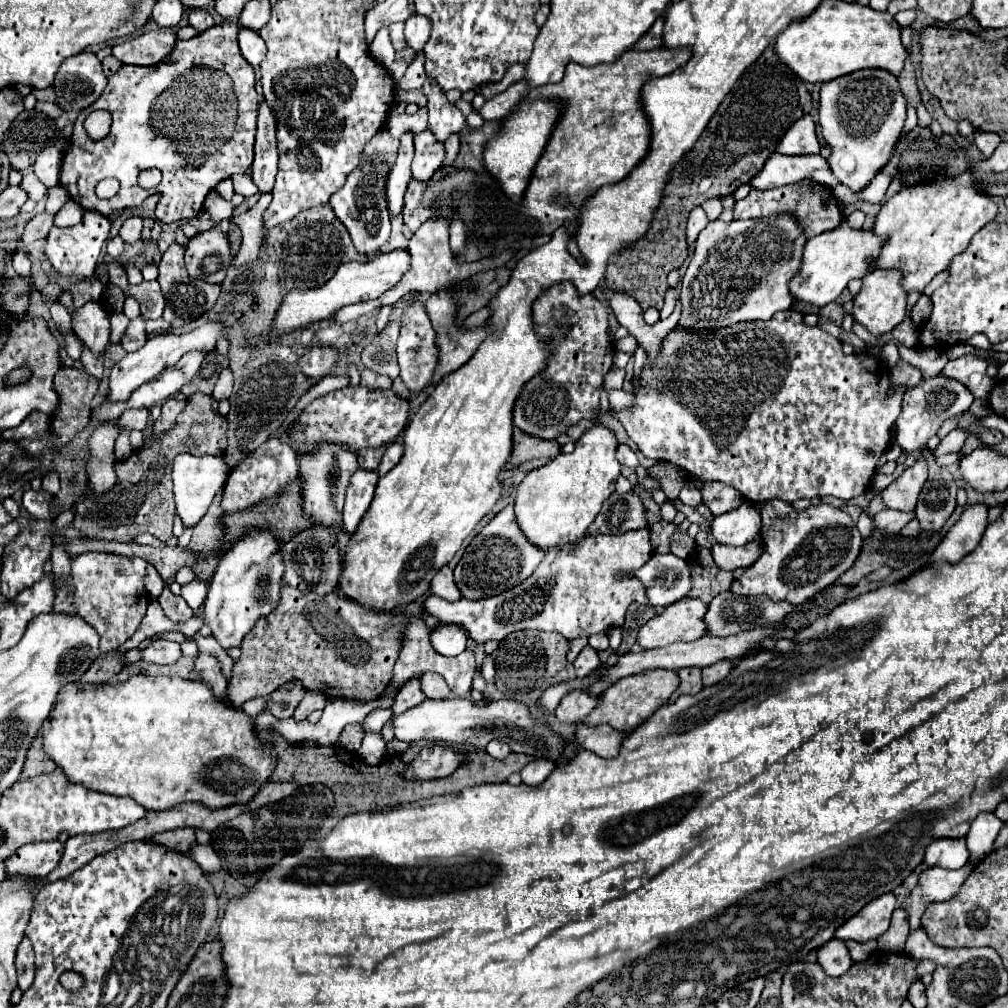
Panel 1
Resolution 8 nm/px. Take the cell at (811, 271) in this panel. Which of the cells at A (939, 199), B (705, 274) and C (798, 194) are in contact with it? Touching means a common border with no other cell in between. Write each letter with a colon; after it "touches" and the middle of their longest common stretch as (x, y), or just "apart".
A: touches (880, 247)
B: touches (797, 272)
C: touches (827, 230)

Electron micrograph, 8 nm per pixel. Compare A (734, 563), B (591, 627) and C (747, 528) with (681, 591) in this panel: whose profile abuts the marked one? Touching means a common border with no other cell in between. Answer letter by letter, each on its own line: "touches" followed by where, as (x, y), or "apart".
A: apart
B: touches (645, 591)
C: apart

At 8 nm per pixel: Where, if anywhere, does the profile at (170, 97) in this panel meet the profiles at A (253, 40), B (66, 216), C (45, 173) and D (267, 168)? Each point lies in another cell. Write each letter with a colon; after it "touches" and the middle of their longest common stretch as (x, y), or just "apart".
A: touches (245, 58)
B: touches (78, 203)
C: touches (61, 167)
D: touches (255, 134)

